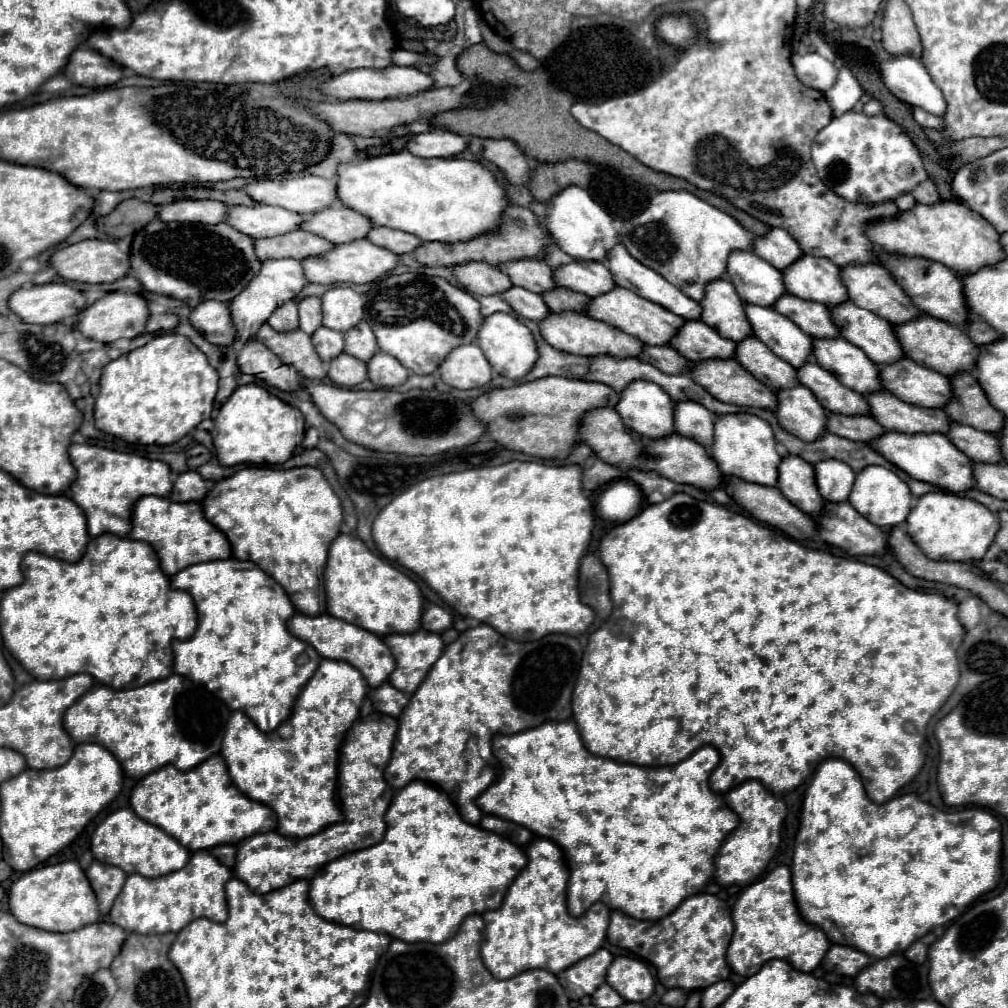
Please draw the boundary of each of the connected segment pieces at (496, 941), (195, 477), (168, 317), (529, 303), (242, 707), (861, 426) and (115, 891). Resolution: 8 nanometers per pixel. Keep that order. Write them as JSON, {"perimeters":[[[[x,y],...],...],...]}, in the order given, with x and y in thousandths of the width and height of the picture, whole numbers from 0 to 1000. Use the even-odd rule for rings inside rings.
{"perimeters":[[[[531,830],[521,842],[525,856],[507,876],[499,896],[491,904],[479,906],[481,928],[477,951],[491,971],[507,971],[525,961],[541,961],[549,967],[590,945],[602,928],[606,902],[598,896],[586,898],[576,910],[566,910],[561,898],[564,860],[559,844],[545,832]]],[[[186,467],[186,469],[176,471],[174,481],[168,489],[168,495],[172,495],[172,497],[201,497],[205,487],[207,487],[207,479],[201,477],[201,473],[197,473],[197,469]]],[[[164,311],[164,313],[150,313],[146,316],[146,322],[144,322],[144,330],[156,330],[156,328],[162,328],[162,330],[168,330],[176,324],[178,320],[178,314],[176,313],[170,313],[170,311]]],[[[507,285],[507,287],[503,287],[503,291],[497,291],[497,295],[499,295],[499,299],[503,299],[503,303],[507,303],[507,307],[513,313],[527,316],[531,320],[535,320],[537,316],[541,316],[545,313],[545,307],[539,301],[537,293],[527,291],[519,285]]],[[[221,555],[189,561],[170,572],[170,582],[186,586],[197,608],[197,620],[189,634],[174,636],[174,662],[172,666],[189,672],[189,676],[203,680],[231,705],[241,705],[253,715],[259,725],[271,725],[277,717],[289,711],[291,699],[301,686],[301,680],[309,674],[318,658],[318,650],[303,636],[297,636],[285,626],[285,616],[295,608],[285,592],[283,584],[265,568],[261,568],[251,557]]],[[[820,410],[820,426],[826,432],[832,432],[844,438],[856,438],[856,439],[878,430],[878,426],[862,412]]],[[[92,854],[92,858],[86,862],[86,870],[90,874],[90,880],[96,888],[96,894],[98,894],[98,902],[100,906],[108,906],[114,890],[118,888],[122,876],[120,872],[124,874],[126,868],[122,866],[120,868],[120,862],[114,860],[114,858],[106,858],[106,856],[100,856],[100,854]]]]}

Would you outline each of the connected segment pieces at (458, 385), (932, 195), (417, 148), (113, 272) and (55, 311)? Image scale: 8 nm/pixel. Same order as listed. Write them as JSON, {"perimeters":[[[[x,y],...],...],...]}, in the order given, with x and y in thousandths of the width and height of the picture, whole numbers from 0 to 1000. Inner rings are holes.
{"perimeters":[[[[455,342],[434,366],[436,374],[451,386],[469,386],[479,384],[487,376],[487,362],[481,356],[475,342]]],[[[916,180],[916,184],[912,184],[912,188],[904,189],[904,193],[912,201],[928,201],[928,199],[932,199],[932,191],[930,191],[926,180]]],[[[439,128],[412,134],[404,142],[404,150],[414,156],[451,156],[459,148],[463,148],[463,138]]],[[[88,237],[86,241],[74,241],[57,247],[49,255],[49,263],[57,269],[59,275],[66,279],[78,279],[78,281],[112,281],[126,273],[128,269],[128,251],[122,251],[116,241],[112,239],[100,239],[100,237]]],[[[45,281],[17,287],[9,295],[9,307],[27,320],[57,320],[66,314],[74,314],[86,305],[86,297],[80,289],[66,281]]]]}

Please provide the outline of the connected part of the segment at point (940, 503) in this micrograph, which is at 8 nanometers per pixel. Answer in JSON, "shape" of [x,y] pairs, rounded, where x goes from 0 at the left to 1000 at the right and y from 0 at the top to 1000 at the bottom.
{"shape":[[[922,487],[912,493],[910,501],[900,511],[900,529],[916,545],[916,549],[930,557],[969,557],[985,539],[991,527],[991,513],[977,501],[939,487]]]}

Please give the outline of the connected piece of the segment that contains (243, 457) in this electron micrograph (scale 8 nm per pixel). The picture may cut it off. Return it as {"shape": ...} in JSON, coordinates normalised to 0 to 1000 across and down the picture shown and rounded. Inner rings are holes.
{"shape":[[[253,380],[239,382],[221,400],[209,428],[213,449],[223,463],[231,461],[279,461],[291,452],[303,432],[303,418],[295,404],[269,392],[263,384]]]}

